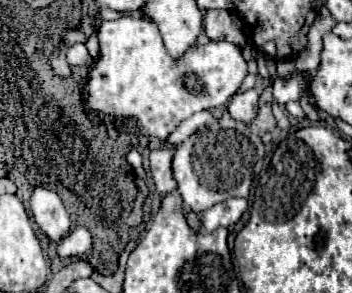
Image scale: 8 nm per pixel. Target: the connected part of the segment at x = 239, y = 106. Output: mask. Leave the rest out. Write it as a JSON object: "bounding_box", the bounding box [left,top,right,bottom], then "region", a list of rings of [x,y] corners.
{"bounding_box":[227,90,259,122],"region":[[[255,90],[237,92],[237,94],[233,94],[227,110],[235,120],[251,122],[257,116],[257,100],[259,100],[259,94]]]}

